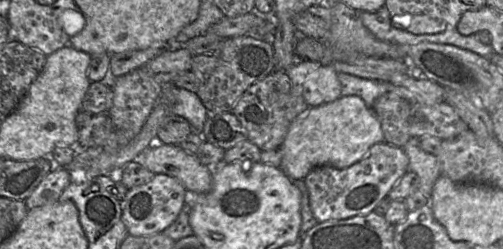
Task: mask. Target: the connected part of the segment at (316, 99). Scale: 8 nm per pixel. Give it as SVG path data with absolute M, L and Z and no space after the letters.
M298 60L285 72L292 81L295 93L300 95L309 107L333 102L341 97L341 83L337 71L330 65L311 60Z

